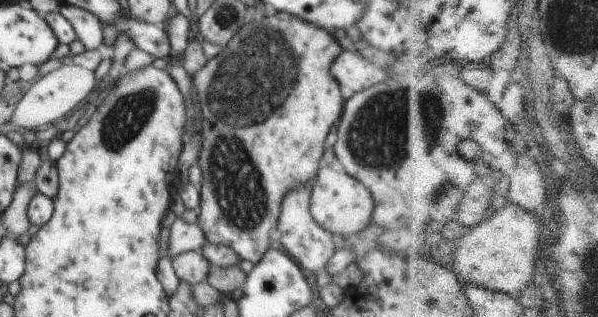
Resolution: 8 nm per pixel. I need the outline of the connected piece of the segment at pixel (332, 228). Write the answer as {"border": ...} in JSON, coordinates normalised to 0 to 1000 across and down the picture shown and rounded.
{"border":[[[535,521],[522,574],[522,593],[517,659],[522,688],[537,716],[542,716],[542,726],[557,741],[580,748],[605,735],[615,716],[624,713],[620,694],[625,631],[619,618],[619,606],[564,521]]]}

